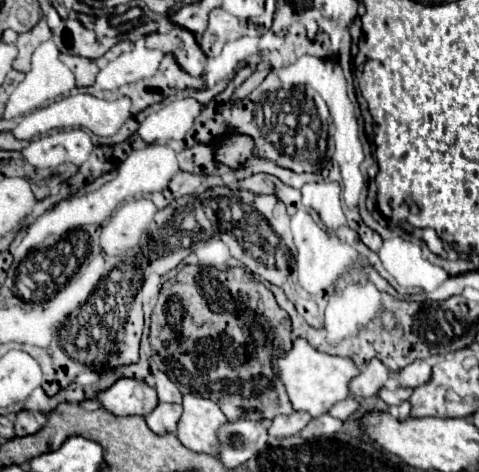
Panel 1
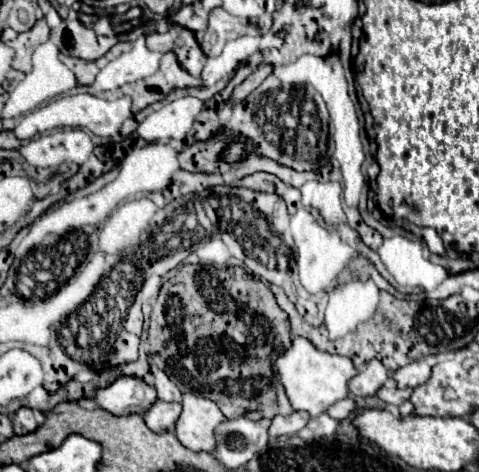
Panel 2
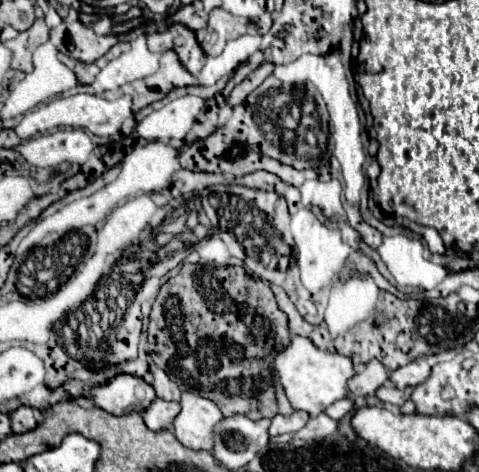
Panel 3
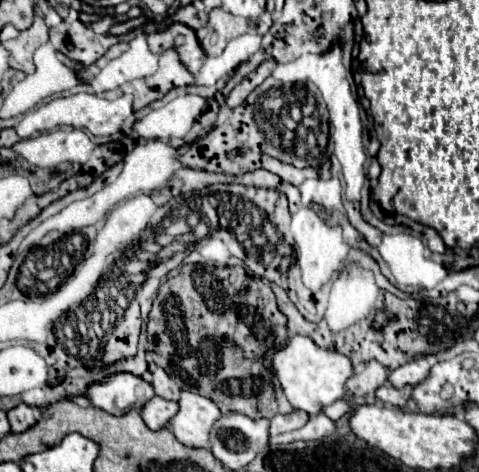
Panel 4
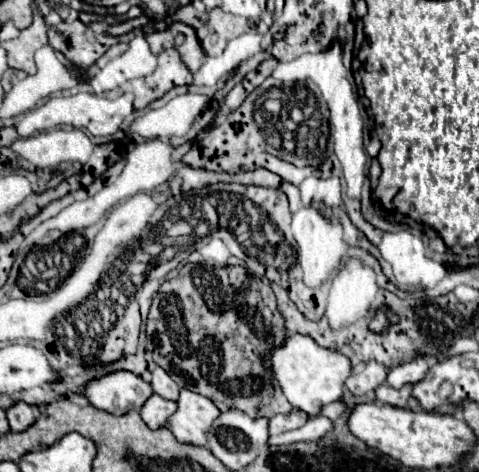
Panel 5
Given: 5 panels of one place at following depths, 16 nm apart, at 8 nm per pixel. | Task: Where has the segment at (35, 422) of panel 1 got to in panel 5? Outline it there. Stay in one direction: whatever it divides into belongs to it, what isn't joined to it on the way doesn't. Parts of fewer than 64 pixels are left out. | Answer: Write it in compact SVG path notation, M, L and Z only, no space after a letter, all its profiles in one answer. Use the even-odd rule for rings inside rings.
M18 402L16 406L6 410L6 416L8 416L12 432L22 432L36 422L36 408L32 408L24 402Z

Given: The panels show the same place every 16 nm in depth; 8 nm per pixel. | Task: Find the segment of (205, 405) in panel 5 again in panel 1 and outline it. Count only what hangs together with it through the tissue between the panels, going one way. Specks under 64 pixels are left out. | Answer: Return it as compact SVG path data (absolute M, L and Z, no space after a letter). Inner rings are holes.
M192 394L184 396L182 406L184 414L180 418L180 428L176 432L180 442L198 454L218 454L218 428L228 422L224 412L218 408L216 402Z

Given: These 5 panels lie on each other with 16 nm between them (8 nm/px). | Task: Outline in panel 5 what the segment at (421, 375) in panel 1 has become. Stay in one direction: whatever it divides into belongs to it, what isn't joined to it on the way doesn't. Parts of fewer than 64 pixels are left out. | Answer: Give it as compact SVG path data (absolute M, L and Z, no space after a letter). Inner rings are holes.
M418 356L412 362L406 362L406 364L398 366L398 368L392 368L388 372L388 384L392 388L402 388L404 384L416 384L428 374L428 368L430 366L428 366L426 358Z

